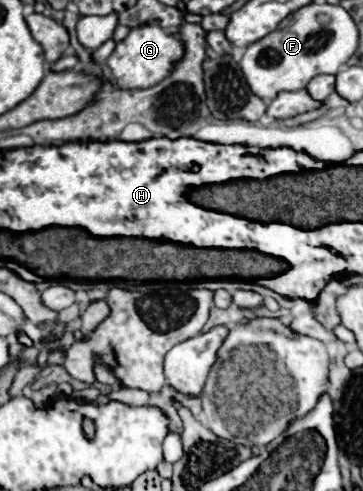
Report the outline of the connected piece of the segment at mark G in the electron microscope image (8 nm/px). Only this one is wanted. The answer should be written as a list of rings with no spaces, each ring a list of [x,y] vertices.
[[[150,23],[132,29],[124,41],[116,43],[116,49],[108,57],[106,65],[120,89],[148,89],[170,75],[174,63],[182,57],[182,53],[184,49],[176,35],[168,35],[158,23]]]

